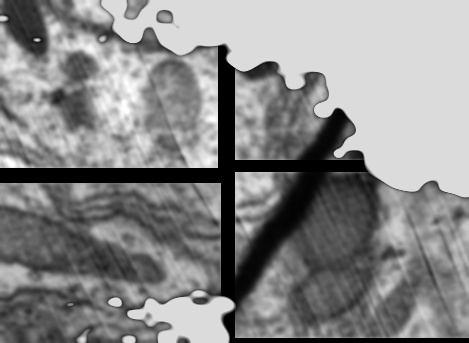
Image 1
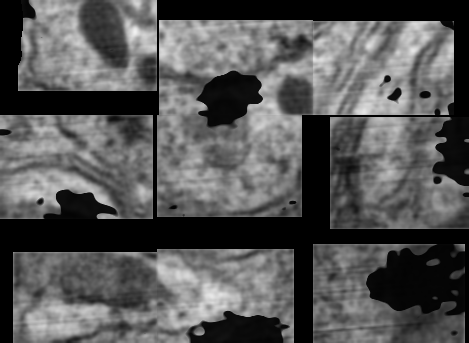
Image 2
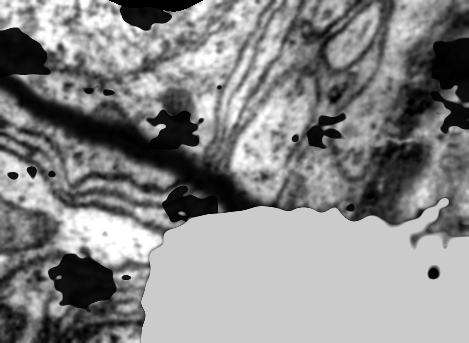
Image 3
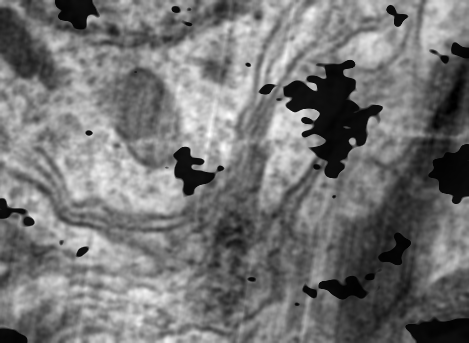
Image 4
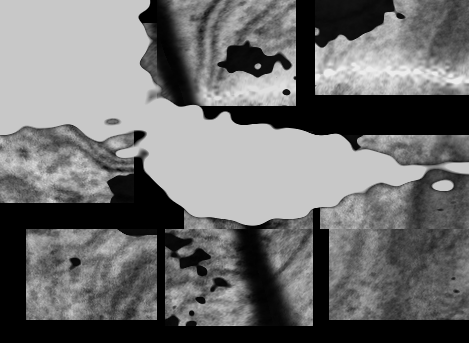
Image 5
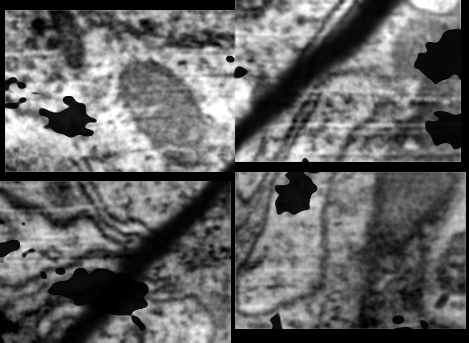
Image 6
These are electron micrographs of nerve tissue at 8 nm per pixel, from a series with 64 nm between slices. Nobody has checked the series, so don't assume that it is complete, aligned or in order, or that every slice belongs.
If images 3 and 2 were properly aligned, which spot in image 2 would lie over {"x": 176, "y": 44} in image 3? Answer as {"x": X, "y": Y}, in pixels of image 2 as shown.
{"x": 293, "y": 44}

